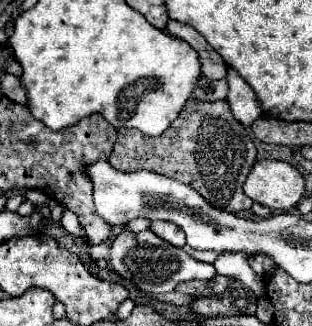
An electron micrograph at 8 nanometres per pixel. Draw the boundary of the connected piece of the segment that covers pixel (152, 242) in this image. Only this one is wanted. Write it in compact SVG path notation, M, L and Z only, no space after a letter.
M151 230L133 234L133 232L121 232L113 244L111 244L111 266L115 272L133 282L139 290L147 294L163 294L175 290L179 282L185 280L211 280L213 278L213 264L199 262L185 254L181 248L171 248L165 240L159 240Z

